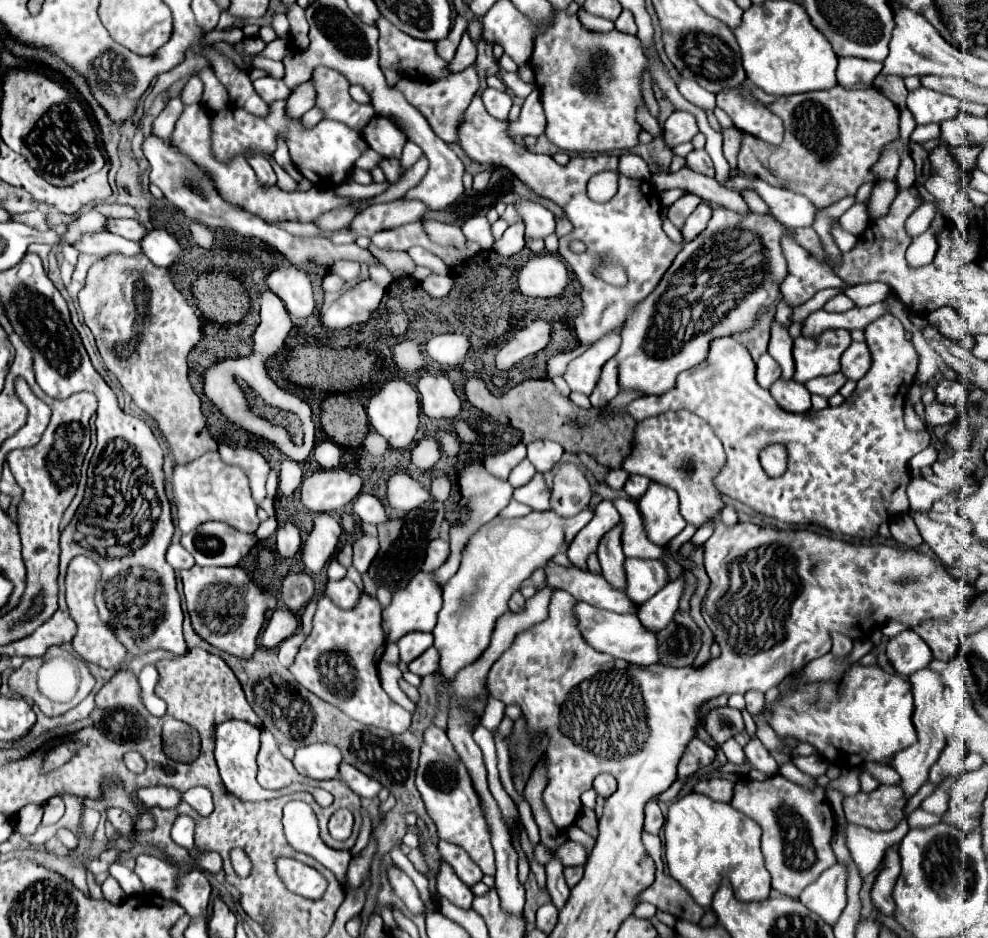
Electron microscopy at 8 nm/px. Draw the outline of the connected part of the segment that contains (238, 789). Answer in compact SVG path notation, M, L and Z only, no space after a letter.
M228 720L228 722L218 724L214 756L216 756L218 768L220 768L222 782L230 794L234 794L236 798L240 798L244 802L258 802L258 800L268 798L268 790L264 790L256 782L258 748L260 748L260 728L258 726L252 726L248 722L240 722L240 720Z

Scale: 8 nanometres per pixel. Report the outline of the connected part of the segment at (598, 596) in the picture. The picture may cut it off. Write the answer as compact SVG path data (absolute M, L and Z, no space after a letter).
M552 560L546 564L546 584L556 590L566 590L576 600L588 602L602 610L612 612L638 612L638 608L632 604L632 600L626 596L626 592L614 590L604 576L596 576L590 572L582 572L574 566L566 568Z

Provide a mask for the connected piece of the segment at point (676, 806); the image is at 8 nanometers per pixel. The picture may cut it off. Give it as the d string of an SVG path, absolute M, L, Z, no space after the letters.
M692 792L672 802L668 808L664 824L664 856L668 872L704 910L710 908L712 896L724 878L730 880L734 896L740 902L766 900L770 894L770 874L764 868L760 834L760 826L730 804Z

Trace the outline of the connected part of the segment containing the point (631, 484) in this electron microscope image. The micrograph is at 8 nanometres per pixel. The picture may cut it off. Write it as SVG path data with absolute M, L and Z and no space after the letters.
M630 474L630 480L626 480L626 484L624 484L624 492L626 492L630 498L640 500L640 498L644 496L644 492L648 490L648 484L650 484L650 480L648 480L646 476Z

